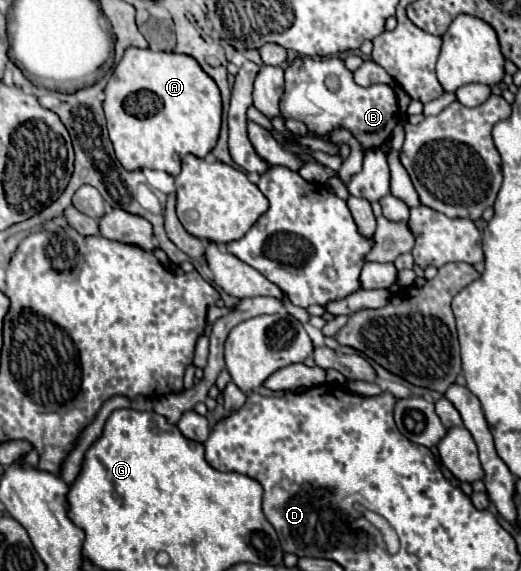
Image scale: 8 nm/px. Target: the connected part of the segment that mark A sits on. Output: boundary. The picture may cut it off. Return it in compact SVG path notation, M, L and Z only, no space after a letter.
M130 47L112 73L104 95L110 141L126 171L160 169L176 177L180 157L192 153L204 159L218 141L220 91L190 55Z

